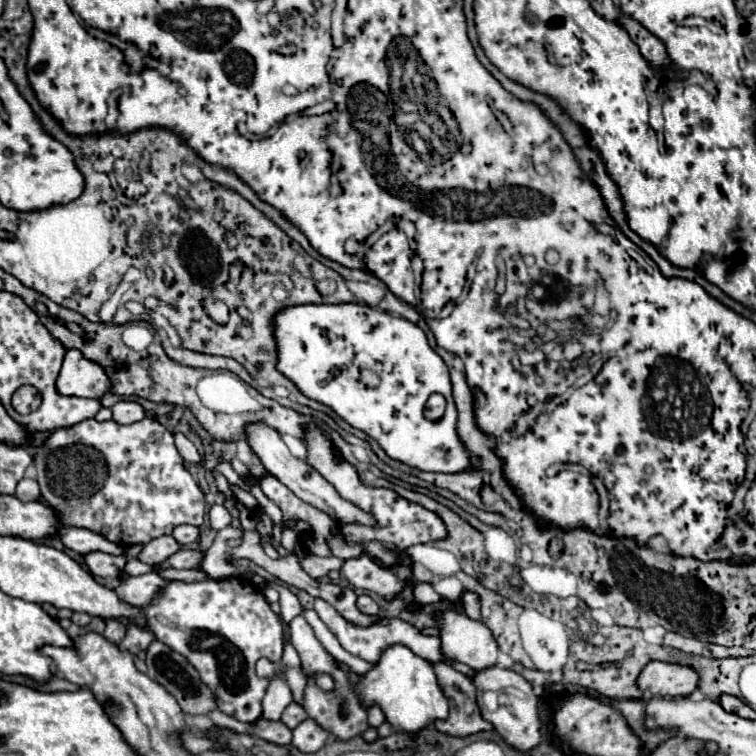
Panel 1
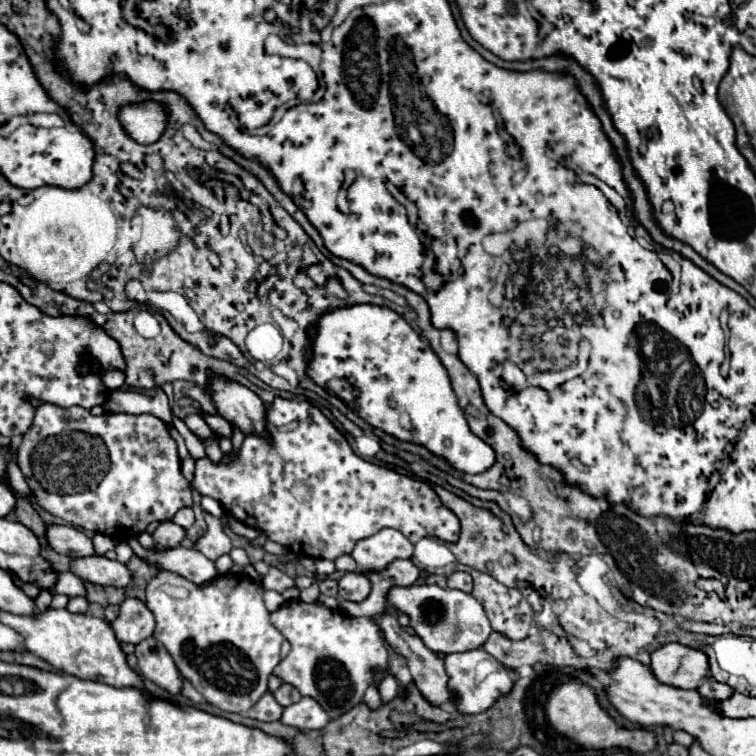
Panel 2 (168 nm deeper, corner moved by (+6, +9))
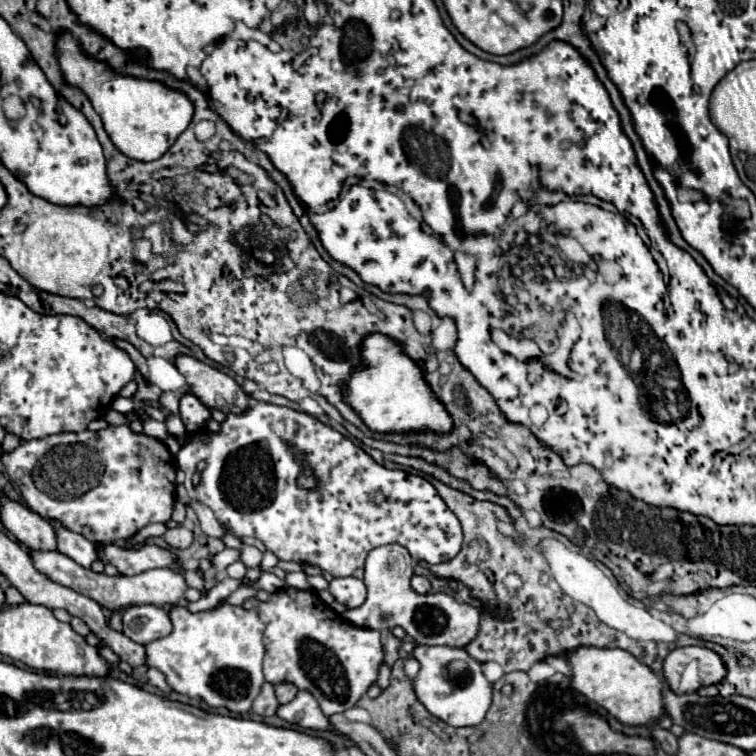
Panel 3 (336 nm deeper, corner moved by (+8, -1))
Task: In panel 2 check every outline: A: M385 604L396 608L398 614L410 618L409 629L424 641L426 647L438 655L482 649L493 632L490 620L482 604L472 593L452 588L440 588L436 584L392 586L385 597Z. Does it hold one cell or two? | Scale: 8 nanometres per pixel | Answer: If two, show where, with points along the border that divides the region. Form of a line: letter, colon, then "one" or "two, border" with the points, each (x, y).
A: one

